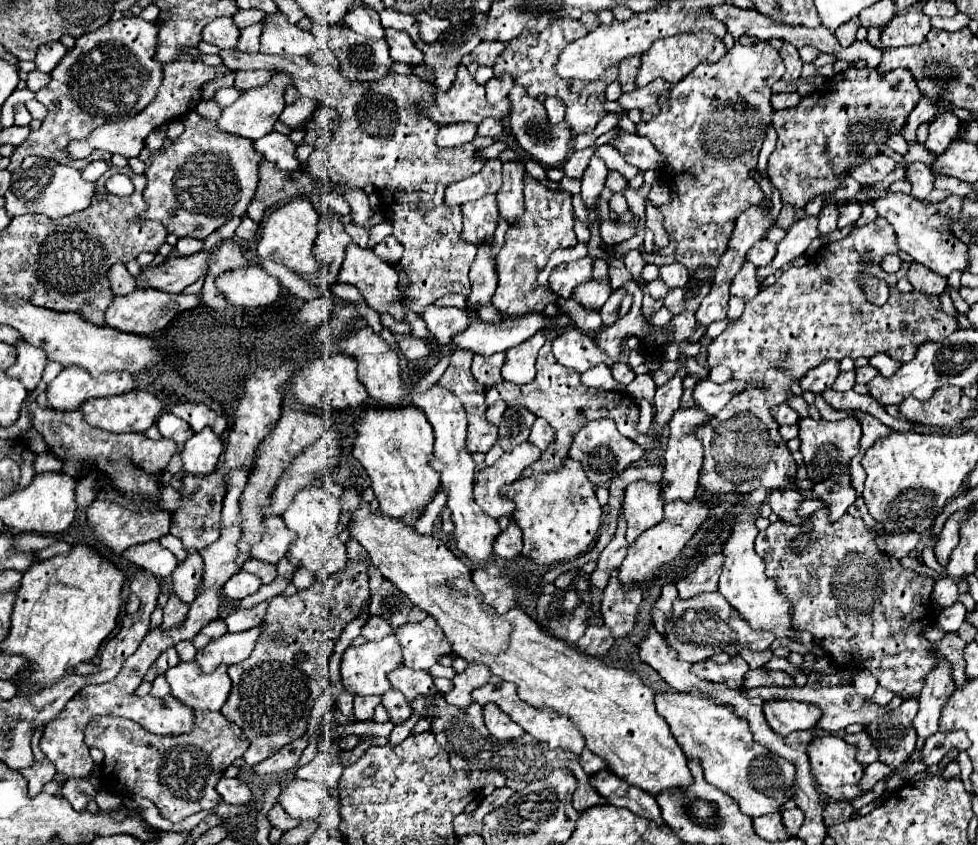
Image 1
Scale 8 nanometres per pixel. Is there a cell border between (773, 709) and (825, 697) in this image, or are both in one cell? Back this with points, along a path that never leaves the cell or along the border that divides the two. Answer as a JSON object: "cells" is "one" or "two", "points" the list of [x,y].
{"cells":"two","points":[[764,701],[788,700],[804,702],[807,704],[818,706],[821,709],[822,714],[814,729]]}

